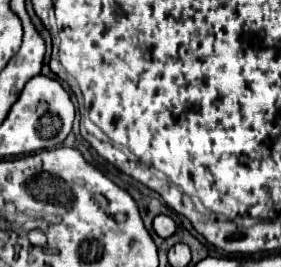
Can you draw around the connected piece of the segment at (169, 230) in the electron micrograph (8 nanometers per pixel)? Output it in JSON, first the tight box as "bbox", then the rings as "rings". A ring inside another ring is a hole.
{"bbox":[152,216,174,238],"rings":[[[156,216],[152,228],[160,238],[170,238],[174,234],[174,220],[168,216]]]}

